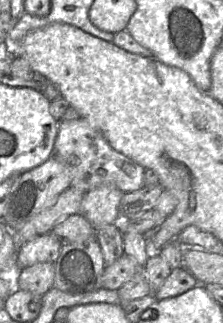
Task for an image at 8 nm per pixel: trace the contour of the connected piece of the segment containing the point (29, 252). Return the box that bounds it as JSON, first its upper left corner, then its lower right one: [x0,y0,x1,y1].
[17,232,63,269]

